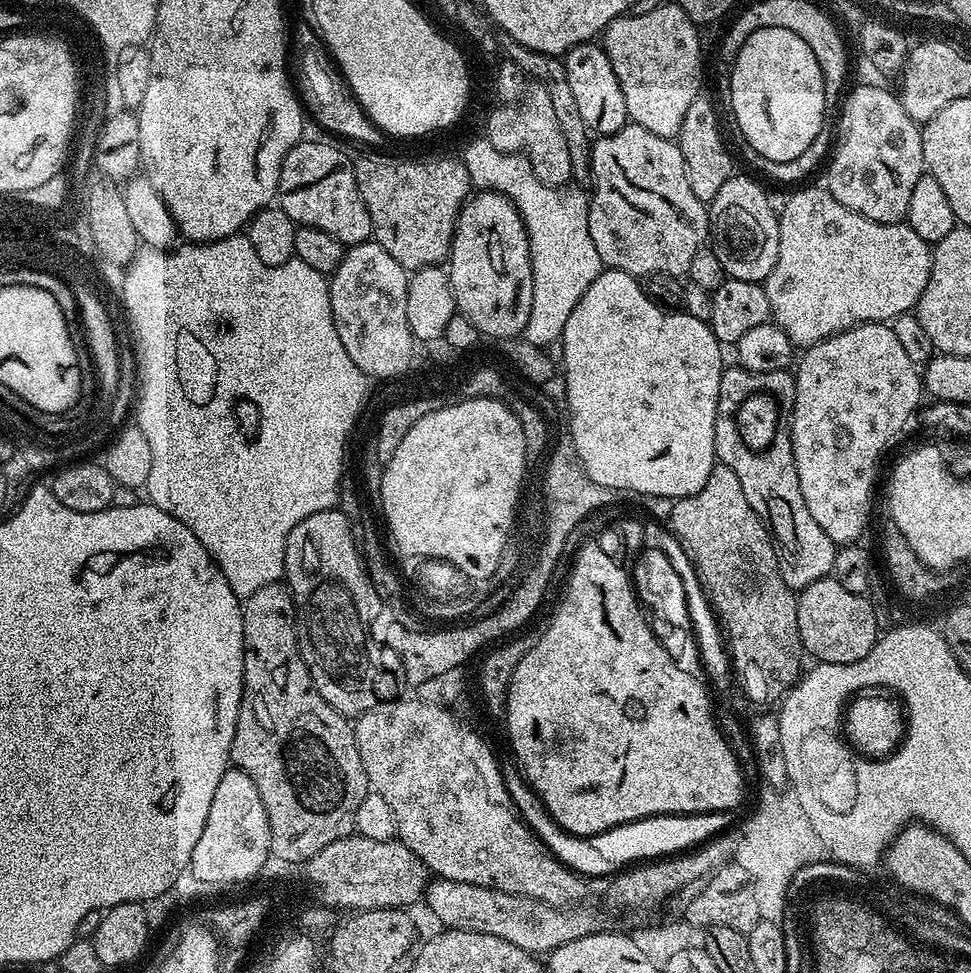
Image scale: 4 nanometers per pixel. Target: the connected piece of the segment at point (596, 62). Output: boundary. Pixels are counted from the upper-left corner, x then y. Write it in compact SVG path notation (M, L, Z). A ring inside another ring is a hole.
M596 42L579 44L564 53L562 63L566 82L570 82L574 103L578 105L578 114L582 114L585 126L601 136L612 136L622 130L629 123L626 98L622 94L622 86L618 86L618 74L614 74L614 66L610 66L603 47Z

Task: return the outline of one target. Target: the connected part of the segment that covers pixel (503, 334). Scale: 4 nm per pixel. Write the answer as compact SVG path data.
M480 190L465 200L460 207L460 217L456 219L446 267L459 315L465 316L480 331L481 337L493 336L496 342L501 342L523 333L530 319L530 302L534 298L530 242L518 210L502 193Z

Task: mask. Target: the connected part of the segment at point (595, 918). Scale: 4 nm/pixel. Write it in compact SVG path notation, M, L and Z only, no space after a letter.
M433 879L429 883L423 897L423 903L428 903L430 911L436 915L438 925L445 929L477 931L481 934L492 934L495 937L506 939L515 946L521 947L530 954L547 954L558 946L566 946L566 942L574 942L578 938L588 936L592 932L601 931L600 916L592 908L572 906L565 910L554 904L543 904L541 900L526 898L518 894L510 894L502 890L494 890L486 886L474 886L470 882L454 882L453 880Z

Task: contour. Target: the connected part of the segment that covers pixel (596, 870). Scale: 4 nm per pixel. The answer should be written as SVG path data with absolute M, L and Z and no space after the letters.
M508 758L508 761L503 761L502 771L504 785L521 820L535 832L537 838L560 859L562 864L584 878L604 876L607 872L615 873L637 862L651 862L657 858L667 858L673 854L687 852L703 844L705 840L727 833L734 818L732 812L647 816L645 820L631 820L629 824L619 824L617 828L600 832L596 836L574 836L571 832L565 832L545 810L540 797L529 788L528 781L520 773L520 765L515 759Z

